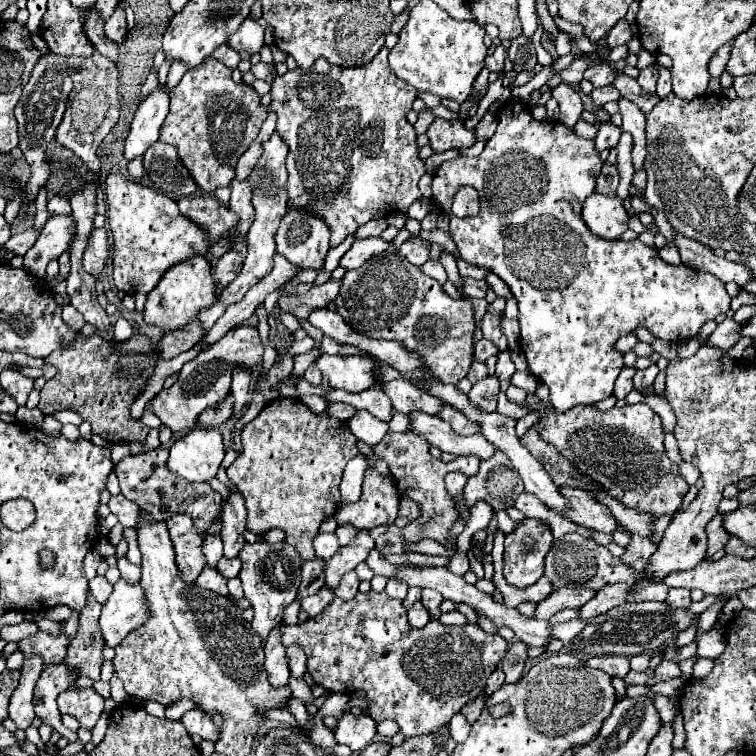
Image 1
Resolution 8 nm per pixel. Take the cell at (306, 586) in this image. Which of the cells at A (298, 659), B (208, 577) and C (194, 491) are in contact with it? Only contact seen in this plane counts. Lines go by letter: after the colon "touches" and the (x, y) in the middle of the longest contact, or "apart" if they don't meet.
A: apart
B: apart
C: apart

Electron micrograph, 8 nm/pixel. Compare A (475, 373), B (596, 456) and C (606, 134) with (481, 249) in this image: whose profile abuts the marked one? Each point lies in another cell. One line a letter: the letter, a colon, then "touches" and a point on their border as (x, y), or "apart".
A: apart
B: touches (569, 408)
C: touches (595, 147)

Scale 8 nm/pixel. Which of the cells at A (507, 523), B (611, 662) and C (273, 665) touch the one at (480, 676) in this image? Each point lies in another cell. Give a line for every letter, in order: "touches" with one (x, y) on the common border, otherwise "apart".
A: apart
B: apart
C: touches (281, 636)

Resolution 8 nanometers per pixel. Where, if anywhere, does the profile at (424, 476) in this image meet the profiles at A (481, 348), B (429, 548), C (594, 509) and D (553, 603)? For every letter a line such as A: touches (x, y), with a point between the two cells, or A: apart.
A: apart
B: touches (430, 538)
C: apart
D: apart

